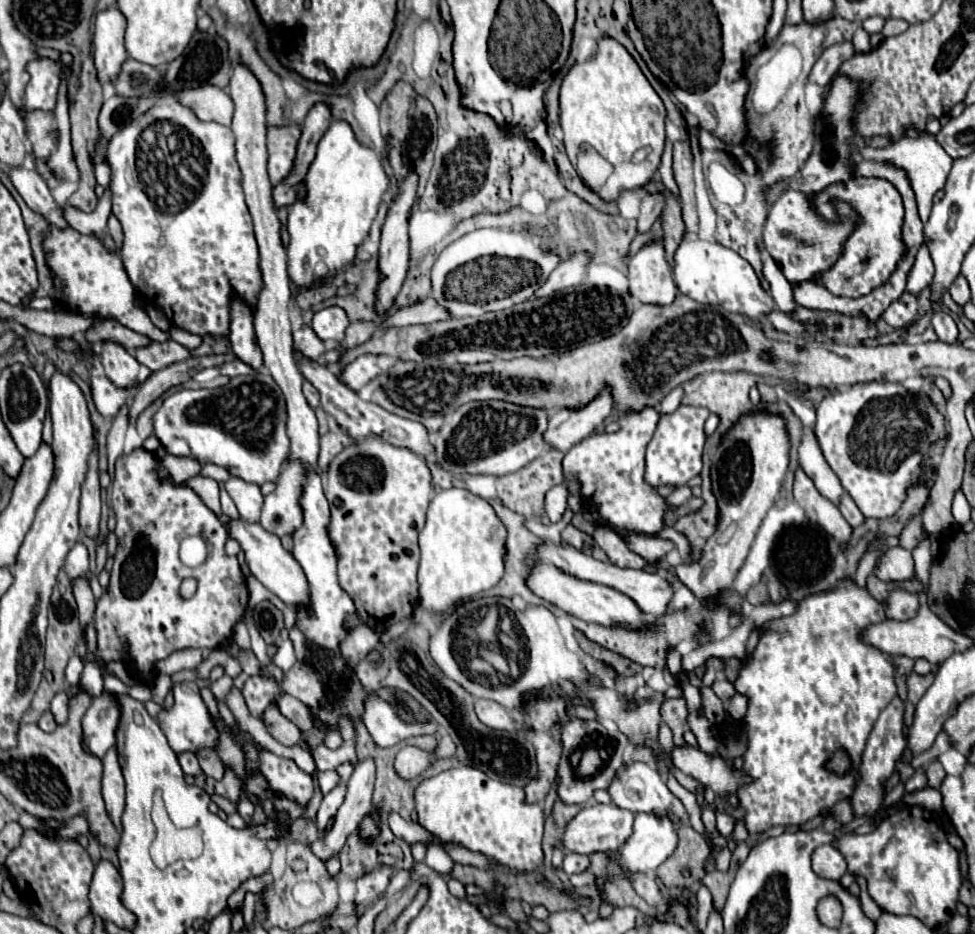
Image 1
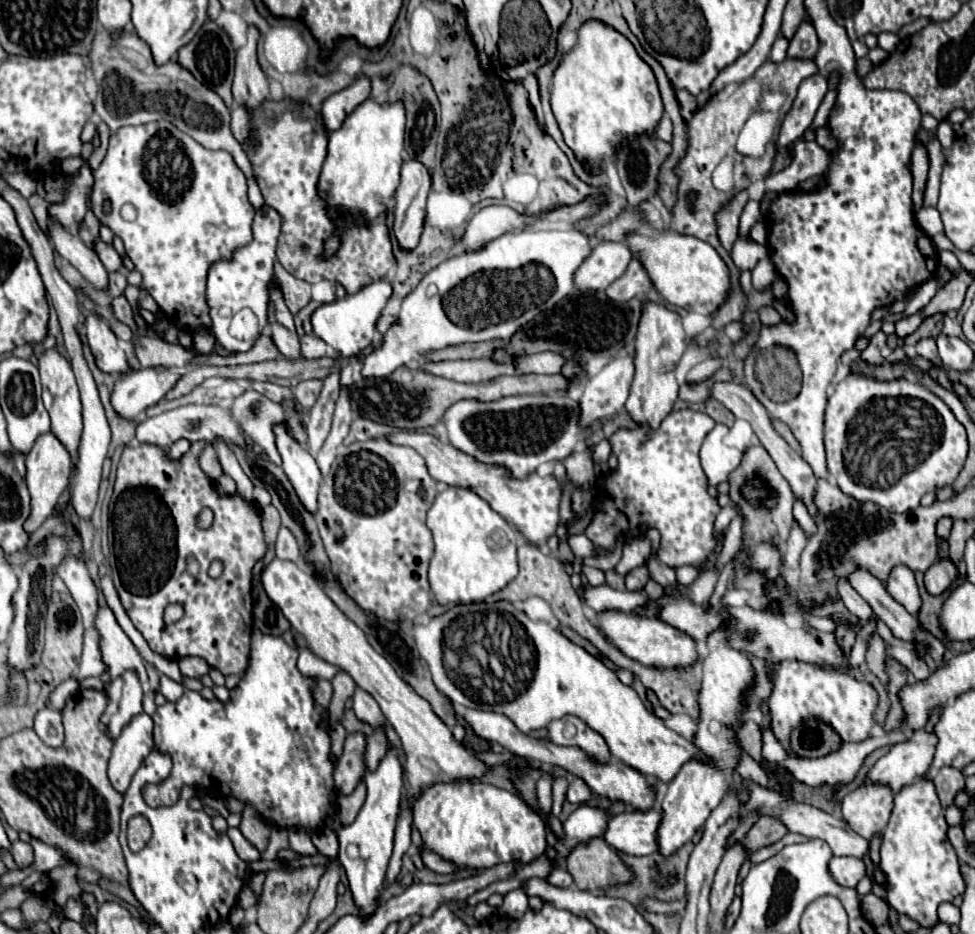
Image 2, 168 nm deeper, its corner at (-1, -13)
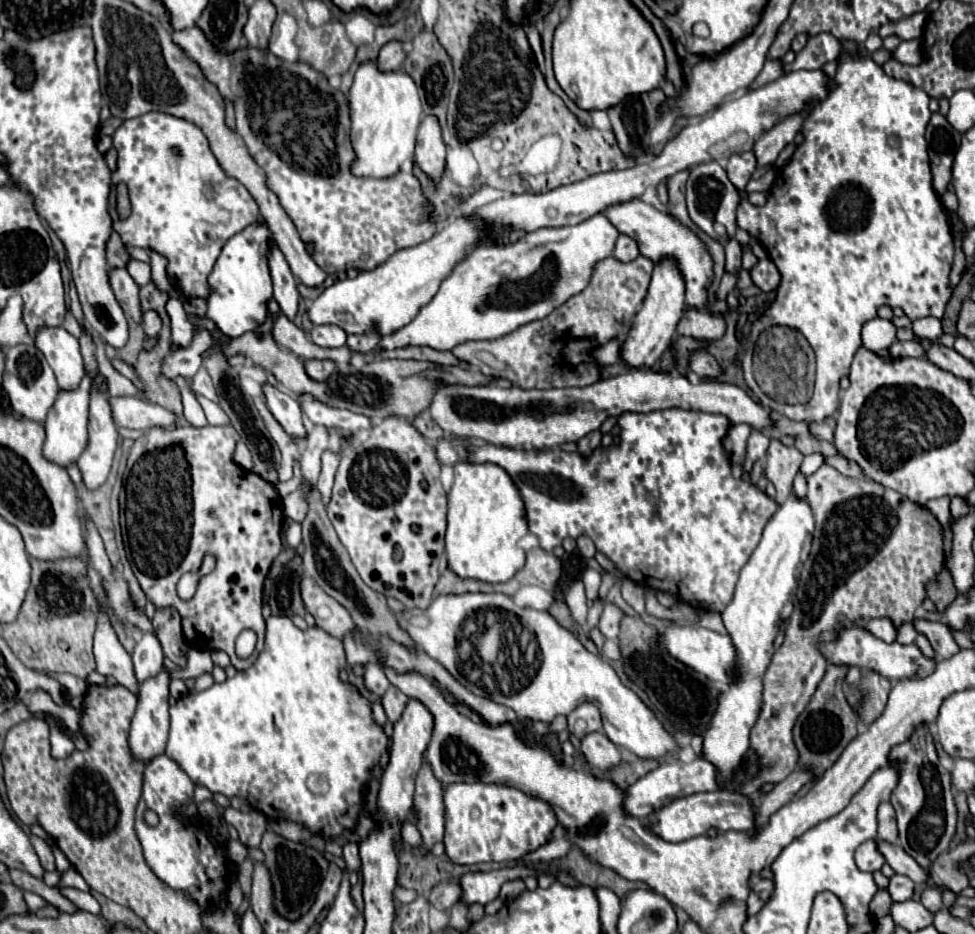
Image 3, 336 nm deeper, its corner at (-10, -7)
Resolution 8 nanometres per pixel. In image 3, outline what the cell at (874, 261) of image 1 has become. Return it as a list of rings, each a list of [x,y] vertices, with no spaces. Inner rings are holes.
[[[842,42],[844,44],[844,52],[840,56],[840,66],[836,70],[836,90],[832,90],[832,94],[814,106],[814,110],[810,112],[810,116],[806,118],[806,122],[802,124],[802,136],[804,136],[804,142],[800,146],[796,146],[792,158],[786,162],[784,168],[778,170],[778,178],[774,180],[772,188],[768,190],[768,202],[764,206],[752,206],[750,202],[742,200],[740,206],[738,206],[738,226],[748,230],[750,236],[754,236],[766,250],[768,258],[776,264],[778,272],[780,272],[780,286],[776,290],[776,298],[772,302],[772,306],[768,308],[768,312],[764,314],[766,320],[772,320],[772,322],[754,322],[752,326],[752,340],[768,326],[788,326],[788,328],[796,328],[798,332],[802,332],[806,336],[806,340],[810,342],[810,346],[814,348],[814,354],[816,354],[816,386],[814,386],[814,394],[810,398],[808,404],[804,406],[786,406],[786,404],[780,404],[780,402],[774,402],[772,398],[768,398],[760,386],[756,384],[753,375],[753,362],[752,357],[748,354],[742,356],[742,370],[744,370],[744,380],[748,384],[748,388],[758,396],[758,400],[774,410],[774,412],[780,412],[780,414],[786,414],[790,418],[796,418],[796,420],[808,420],[808,422],[820,422],[824,420],[826,416],[832,416],[838,408],[838,382],[842,376],[848,376],[848,370],[850,370],[850,364],[852,364],[852,358],[854,358],[854,352],[862,346],[862,340],[860,340],[860,330],[862,330],[862,324],[876,318],[876,310],[882,306],[882,304],[890,304],[890,306],[898,306],[904,310],[904,314],[910,318],[910,320],[916,320],[916,318],[924,318],[924,316],[934,316],[938,320],[942,320],[944,316],[944,310],[946,310],[946,304],[952,296],[952,286],[950,286],[950,268],[952,268],[952,256],[954,256],[954,236],[952,236],[952,224],[950,224],[950,216],[948,216],[948,210],[942,208],[942,202],[940,202],[940,196],[934,192],[932,188],[932,172],[930,172],[930,164],[928,164],[928,144],[926,144],[926,138],[924,138],[924,132],[926,132],[926,126],[928,126],[928,120],[932,116],[932,112],[928,110],[928,94],[924,94],[924,90],[904,82],[904,80],[896,80],[896,78],[890,78],[884,74],[884,70],[870,58],[856,58],[856,50],[858,50],[858,44],[854,42]]]

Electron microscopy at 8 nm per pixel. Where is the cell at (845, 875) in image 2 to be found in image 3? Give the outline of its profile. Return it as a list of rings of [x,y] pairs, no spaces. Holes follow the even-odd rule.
[[[866,840],[856,850],[856,864],[860,870],[876,872],[884,864],[884,856],[876,850],[876,840]]]

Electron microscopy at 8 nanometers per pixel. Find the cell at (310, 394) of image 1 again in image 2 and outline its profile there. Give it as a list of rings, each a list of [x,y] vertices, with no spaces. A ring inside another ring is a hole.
[[[307,380],[307,382],[297,384],[295,396],[297,396],[299,404],[301,404],[305,410],[311,410],[311,408],[313,408],[315,400],[319,398],[321,386],[323,386],[323,382],[319,382],[319,380]]]

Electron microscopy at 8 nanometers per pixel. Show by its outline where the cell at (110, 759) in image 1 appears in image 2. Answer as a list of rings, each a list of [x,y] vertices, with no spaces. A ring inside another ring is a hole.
[[[139,714],[115,740],[107,776],[119,794],[125,794],[133,774],[141,766],[141,760],[151,752],[153,748],[151,730],[153,730],[153,720],[147,714]]]

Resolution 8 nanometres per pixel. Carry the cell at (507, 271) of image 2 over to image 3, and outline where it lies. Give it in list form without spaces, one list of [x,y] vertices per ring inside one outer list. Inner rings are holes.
[[[594,214],[592,218],[576,226],[540,228],[528,232],[508,246],[480,246],[454,266],[454,270],[442,280],[440,290],[432,298],[432,302],[426,304],[408,326],[402,326],[400,330],[396,330],[396,334],[382,336],[378,348],[392,350],[412,344],[430,346],[436,350],[452,350],[456,344],[462,344],[466,340],[494,340],[514,332],[522,324],[544,318],[556,306],[586,288],[596,262],[612,254],[618,234],[620,232],[608,222],[604,214]]]

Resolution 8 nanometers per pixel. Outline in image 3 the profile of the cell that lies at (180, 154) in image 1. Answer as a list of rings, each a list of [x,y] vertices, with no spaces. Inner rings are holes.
[[[148,112],[126,120],[112,138],[114,148],[118,152],[118,170],[112,174],[112,180],[122,180],[128,186],[132,200],[130,218],[114,222],[114,230],[120,234],[124,244],[132,244],[136,248],[152,248],[154,252],[166,256],[168,258],[166,270],[168,274],[180,280],[180,288],[186,298],[192,296],[206,298],[210,292],[208,274],[212,272],[222,246],[236,232],[256,222],[258,220],[256,216],[260,216],[254,198],[248,194],[244,184],[224,174],[216,156],[208,148],[204,132],[194,122],[164,112]]]

